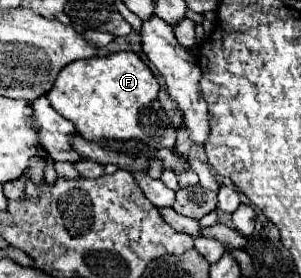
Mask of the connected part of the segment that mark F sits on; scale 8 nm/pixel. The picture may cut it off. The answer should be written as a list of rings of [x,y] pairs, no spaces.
[[[119,51],[65,65],[47,99],[87,141],[141,139],[151,147],[175,147],[175,129],[159,105],[157,93],[159,83],[141,57],[133,51]]]

